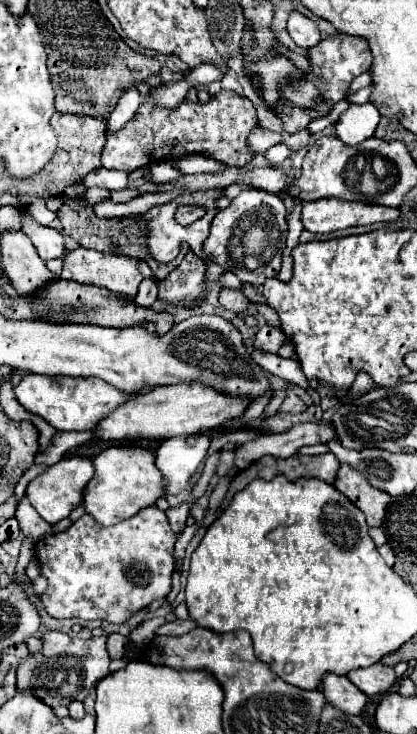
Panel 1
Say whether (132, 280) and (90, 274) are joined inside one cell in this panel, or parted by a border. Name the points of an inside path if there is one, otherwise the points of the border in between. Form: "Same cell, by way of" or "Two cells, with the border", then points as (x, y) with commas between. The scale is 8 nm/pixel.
Same cell, by way of (120, 271)

